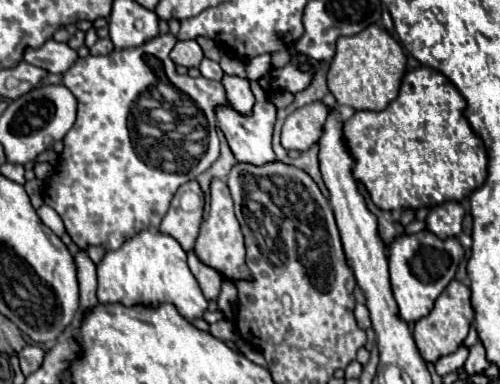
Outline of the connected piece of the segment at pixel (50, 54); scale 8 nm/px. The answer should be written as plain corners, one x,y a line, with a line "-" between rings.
48,39
48,43
44,43
38,49
28,47
28,51
24,51
26,63
36,65
48,73
64,73
68,67
72,67
76,57
78,55
72,47
68,47
66,43
58,43
54,39

